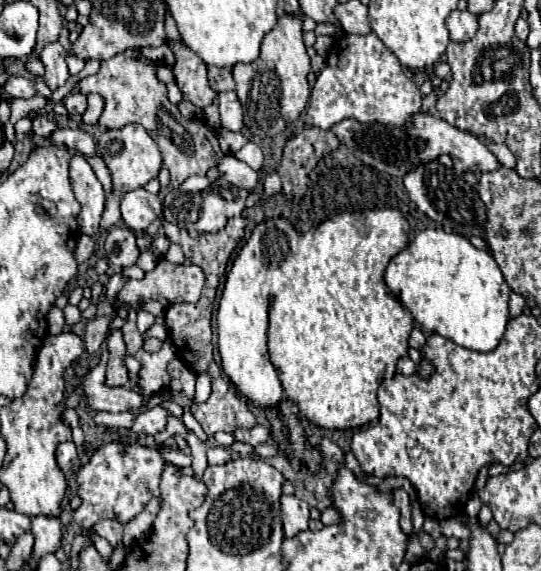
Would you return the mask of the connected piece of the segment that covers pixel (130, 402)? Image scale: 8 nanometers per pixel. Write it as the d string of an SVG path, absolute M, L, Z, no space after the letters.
M97 365L83 379L83 391L91 409L123 413L123 411L137 411L145 407L145 397L141 393L125 387L107 387L105 373L106 368Z

